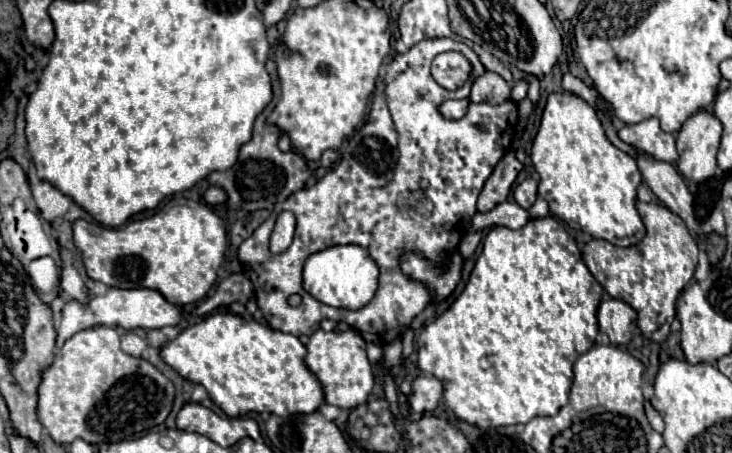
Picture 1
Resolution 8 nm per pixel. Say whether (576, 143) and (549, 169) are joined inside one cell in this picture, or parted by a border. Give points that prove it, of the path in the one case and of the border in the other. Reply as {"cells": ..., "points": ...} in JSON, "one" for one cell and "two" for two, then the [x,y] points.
{"cells":"one","points":[[556,173]]}

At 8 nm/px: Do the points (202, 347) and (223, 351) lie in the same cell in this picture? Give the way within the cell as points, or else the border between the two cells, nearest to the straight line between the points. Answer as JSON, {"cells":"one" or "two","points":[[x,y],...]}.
{"cells":"one","points":[[212,350]]}

